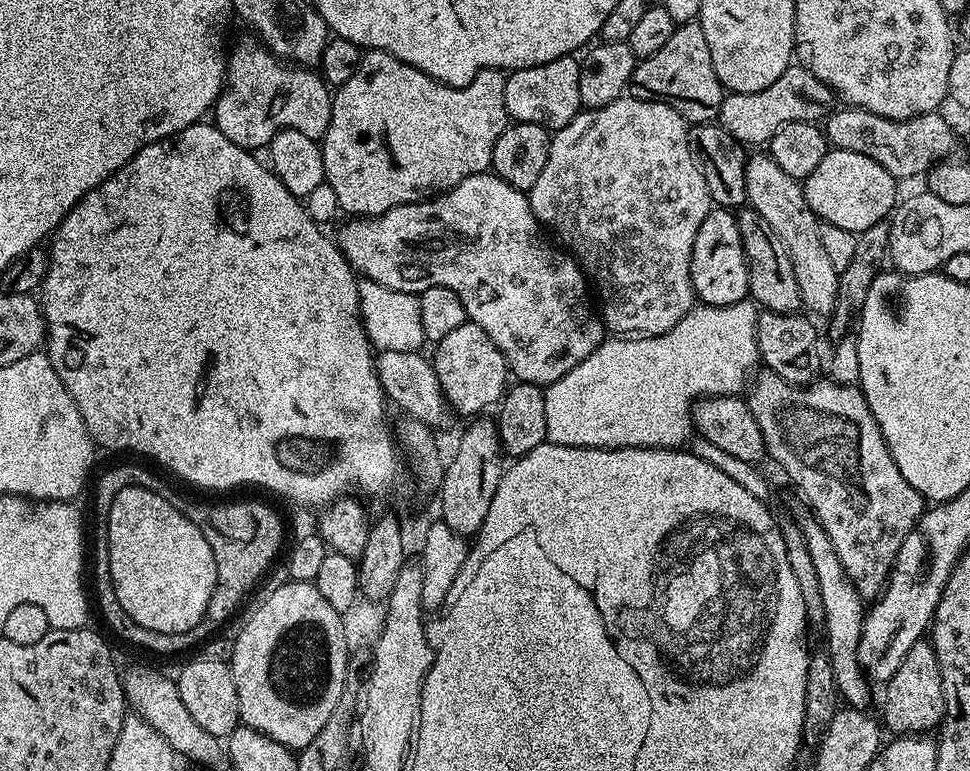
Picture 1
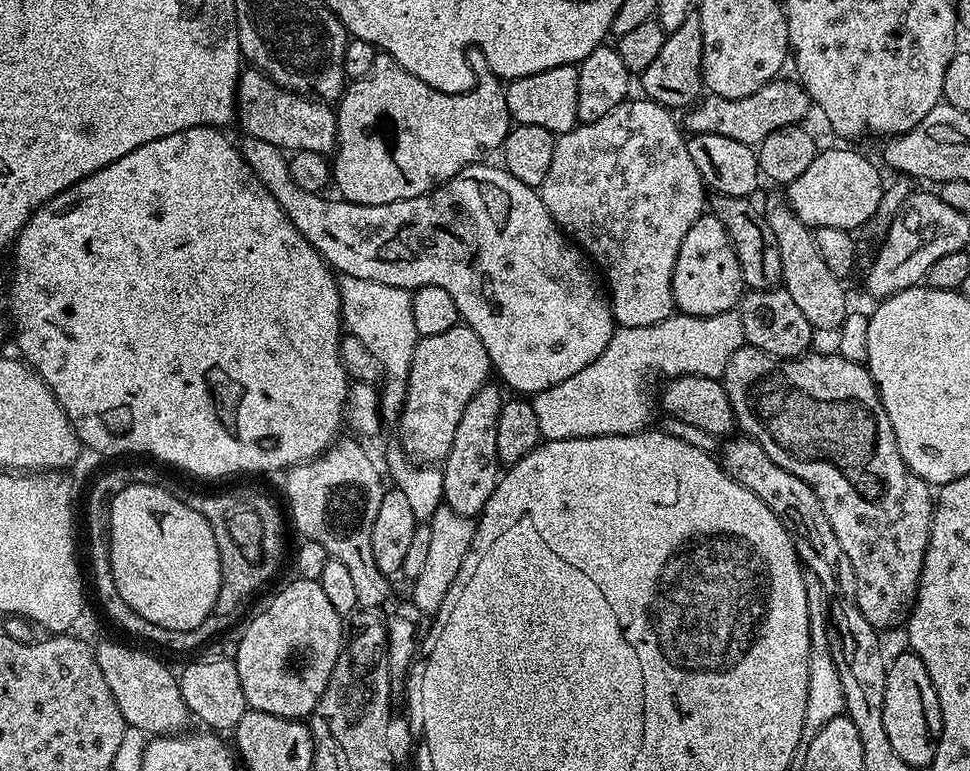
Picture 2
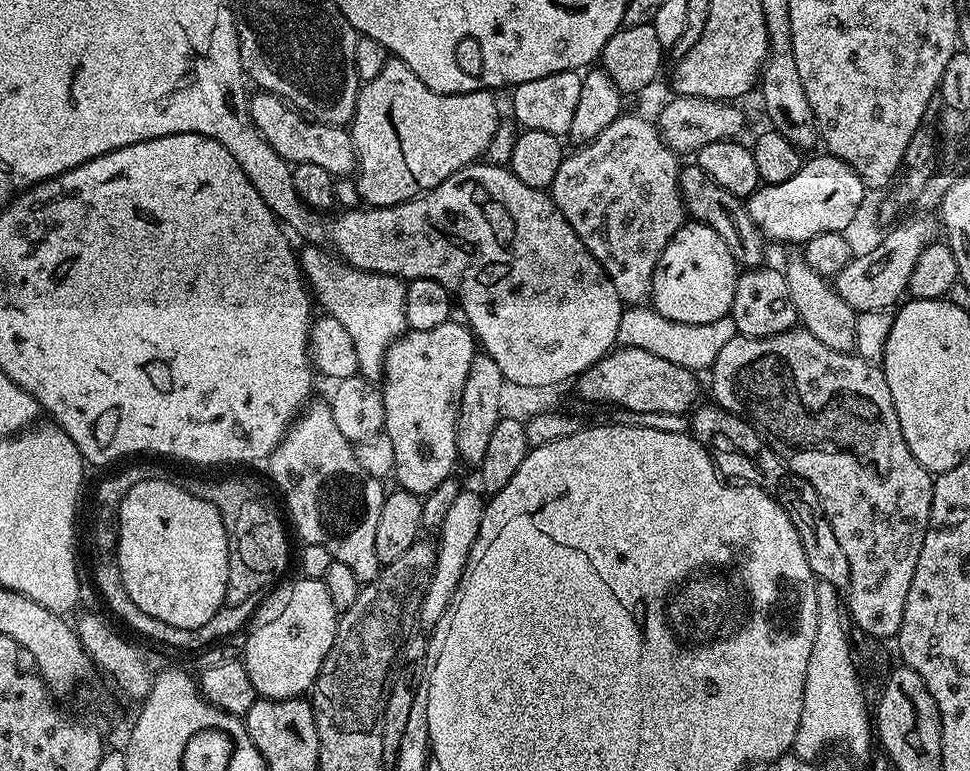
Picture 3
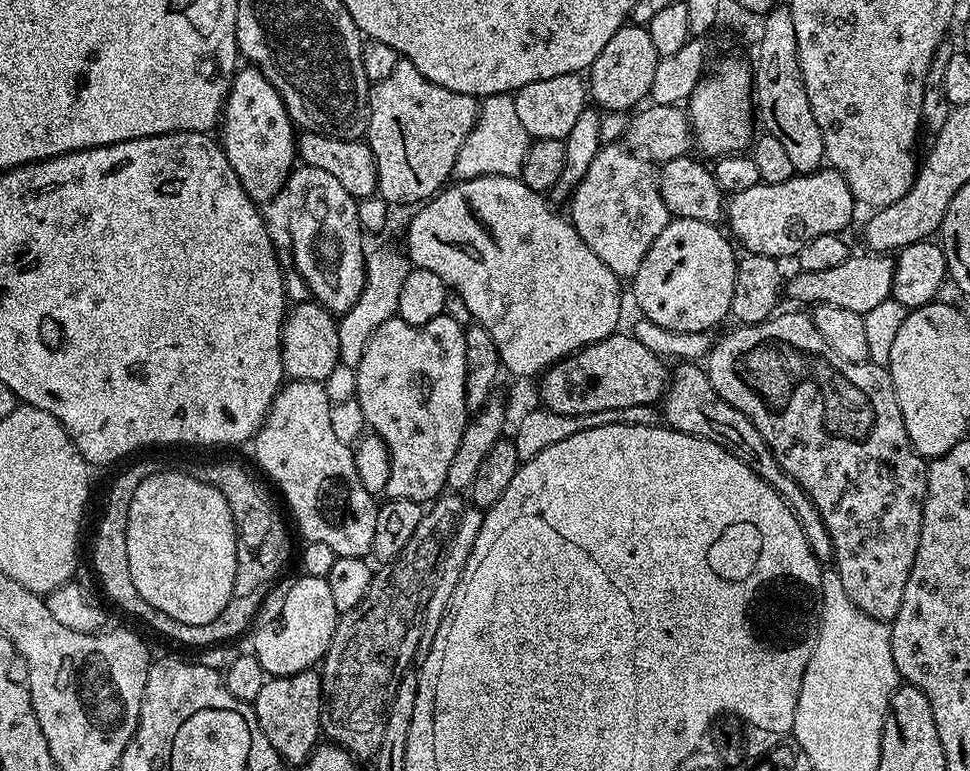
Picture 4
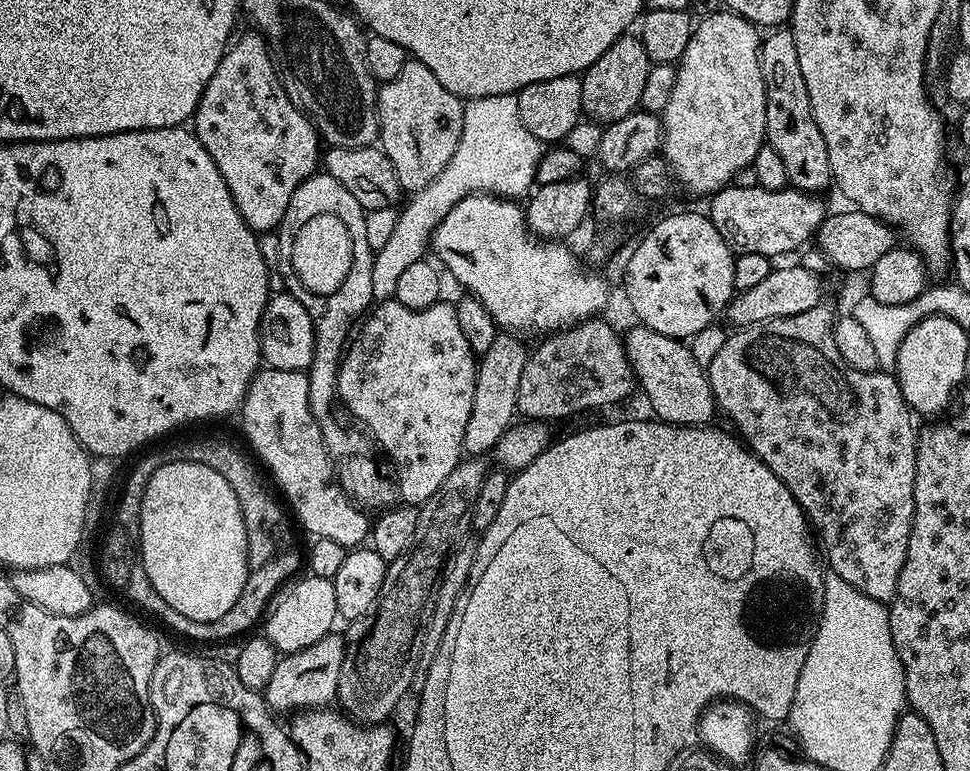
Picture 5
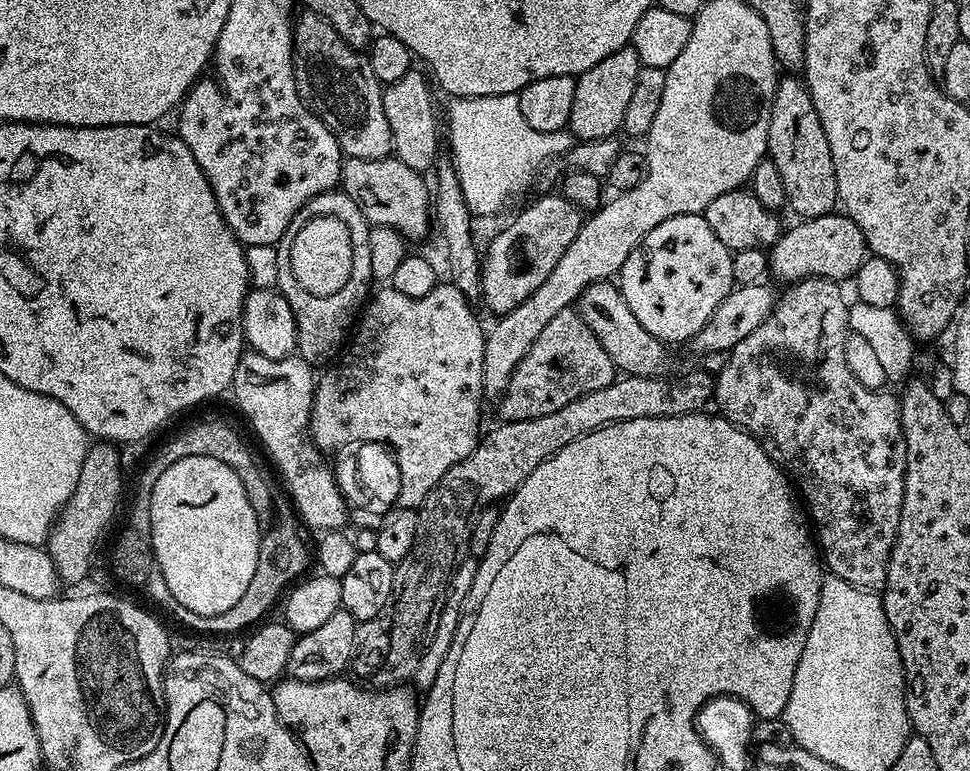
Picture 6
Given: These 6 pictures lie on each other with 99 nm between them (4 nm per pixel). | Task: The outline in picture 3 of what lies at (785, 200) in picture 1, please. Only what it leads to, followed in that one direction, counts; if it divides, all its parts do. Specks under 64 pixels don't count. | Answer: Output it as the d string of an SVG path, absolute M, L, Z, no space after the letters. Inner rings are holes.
M796 258L783 269L786 285L789 287L789 298L797 311L797 321L822 342L822 346L830 346L835 352L852 352L855 349L855 326L858 313L854 311L836 293L829 277L818 274L802 258Z

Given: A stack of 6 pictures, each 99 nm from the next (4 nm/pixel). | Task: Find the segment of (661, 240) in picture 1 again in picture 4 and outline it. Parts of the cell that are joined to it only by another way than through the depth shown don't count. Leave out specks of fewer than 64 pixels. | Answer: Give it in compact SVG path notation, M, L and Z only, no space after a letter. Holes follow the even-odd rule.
M605 143L598 150L594 162L590 162L590 170L586 170L586 178L578 182L578 186L572 192L570 205L572 204L572 216L570 223L576 227L582 242L610 266L615 276L631 278L636 275L638 266L642 266L642 258L654 246L654 238L666 230L670 219L666 210L666 202L662 202L662 194L656 185L656 172L648 161L638 158L623 143Z

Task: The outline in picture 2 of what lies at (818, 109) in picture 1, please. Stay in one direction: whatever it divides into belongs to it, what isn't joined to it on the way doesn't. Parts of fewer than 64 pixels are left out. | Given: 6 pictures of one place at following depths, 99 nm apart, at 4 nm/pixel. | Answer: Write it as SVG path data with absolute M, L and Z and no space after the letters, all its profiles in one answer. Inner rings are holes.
M777 78L770 81L762 90L746 94L746 98L722 98L711 94L687 109L682 116L682 124L692 134L723 134L743 144L758 146L774 130L782 130L791 124L800 124L810 109L806 90L795 79Z

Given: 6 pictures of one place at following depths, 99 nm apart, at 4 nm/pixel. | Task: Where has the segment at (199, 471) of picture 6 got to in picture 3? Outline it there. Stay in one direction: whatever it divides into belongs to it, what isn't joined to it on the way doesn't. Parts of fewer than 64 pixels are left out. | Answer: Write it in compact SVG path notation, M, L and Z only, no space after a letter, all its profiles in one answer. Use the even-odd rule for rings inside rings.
M172 480L138 482L121 502L115 559L130 600L150 618L179 628L206 626L229 595L228 539L222 514Z

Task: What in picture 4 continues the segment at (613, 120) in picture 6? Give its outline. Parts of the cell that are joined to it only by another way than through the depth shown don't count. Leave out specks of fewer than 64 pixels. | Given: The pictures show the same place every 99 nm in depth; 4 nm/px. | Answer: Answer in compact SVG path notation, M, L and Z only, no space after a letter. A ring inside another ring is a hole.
M625 22L614 34L614 38L606 42L602 54L594 58L592 67L587 69L586 92L591 103L605 113L628 111L631 113L649 99L648 91L654 82L654 69L658 67L659 61L660 55L658 50L654 50L654 42L647 27Z

